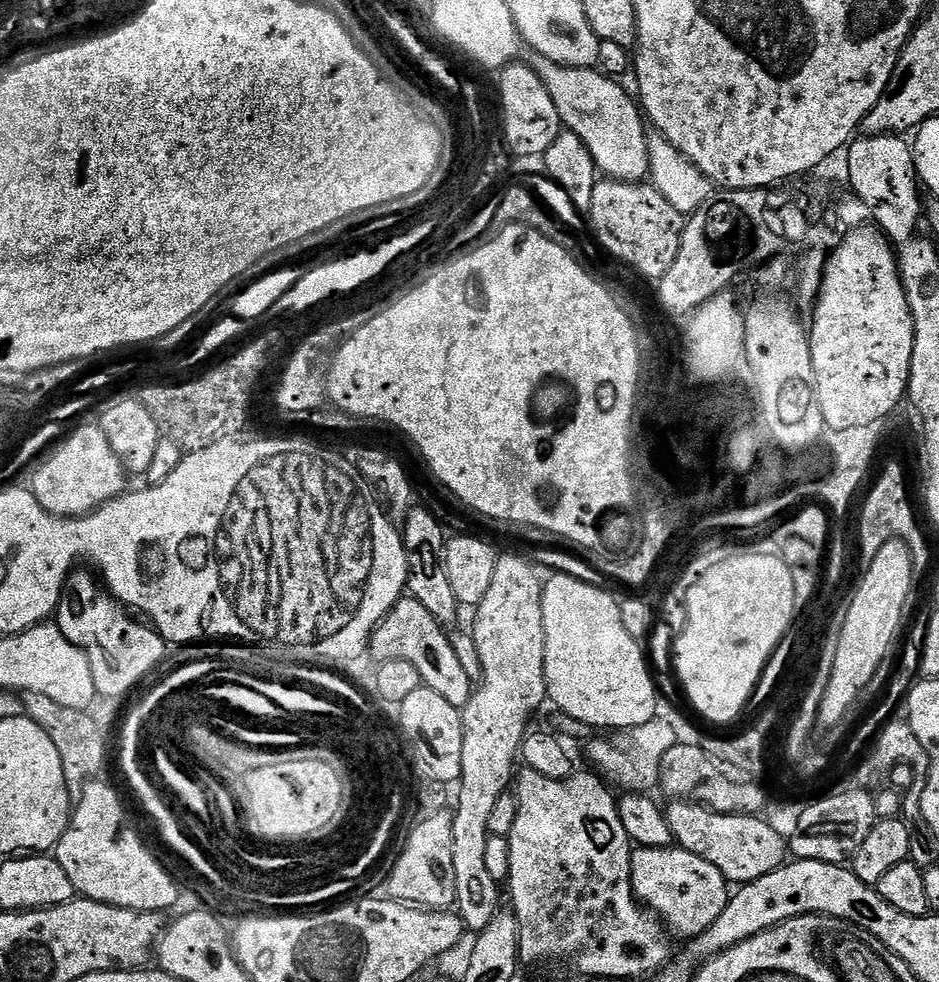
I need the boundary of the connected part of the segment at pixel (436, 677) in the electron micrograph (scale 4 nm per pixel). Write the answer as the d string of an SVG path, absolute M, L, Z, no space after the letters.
M401 598L384 615L384 620L372 634L370 656L376 662L410 662L410 666L418 670L421 685L434 690L434 694L442 694L442 698L446 698L446 702L455 708L465 708L473 694L474 682L466 678L466 670L459 664L454 646L450 646L447 631L432 617L430 610L426 610L426 606L417 600Z

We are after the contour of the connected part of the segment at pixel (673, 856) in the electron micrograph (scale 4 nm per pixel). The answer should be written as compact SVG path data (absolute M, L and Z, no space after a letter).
M679 846L666 848L637 847L630 862L632 895L639 900L673 937L681 936L684 942L693 940L718 919L726 910L730 895L730 881L710 866L706 858L690 854L690 850Z

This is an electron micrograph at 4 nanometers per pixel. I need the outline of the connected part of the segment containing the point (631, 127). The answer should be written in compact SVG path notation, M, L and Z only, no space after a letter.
M529 51L527 55L528 67L538 74L538 78L542 78L542 86L546 86L550 98L554 98L561 125L582 138L597 169L613 180L643 181L648 176L649 135L644 132L646 120L633 93L628 93L619 79L596 68L562 66L534 51Z

